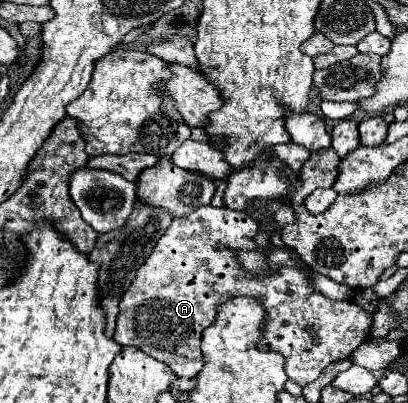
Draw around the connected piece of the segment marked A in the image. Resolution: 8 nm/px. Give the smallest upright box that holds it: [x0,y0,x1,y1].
[115,206,371,386]

